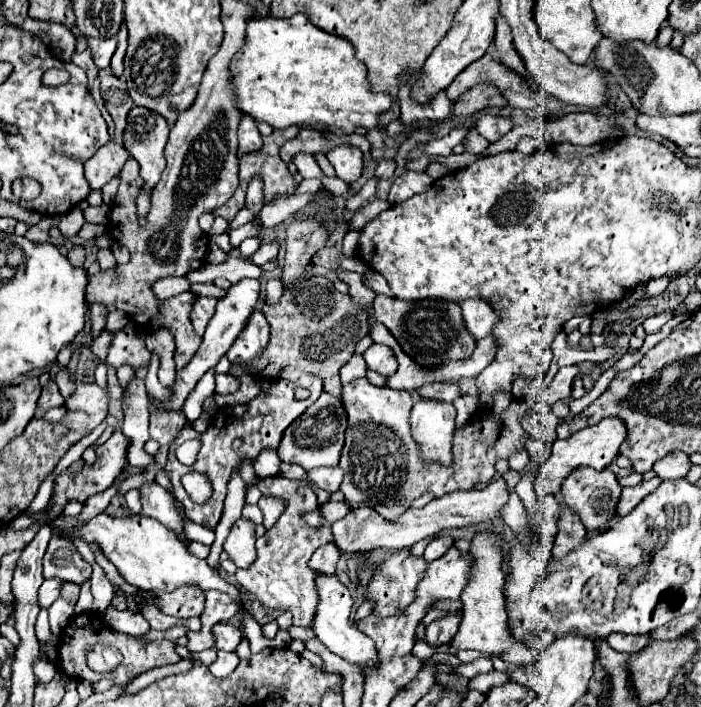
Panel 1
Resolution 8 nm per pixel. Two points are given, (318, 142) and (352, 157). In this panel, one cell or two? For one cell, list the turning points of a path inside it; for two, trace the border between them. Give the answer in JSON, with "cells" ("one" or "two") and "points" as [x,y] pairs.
{"cells":"two","points":[[327,155],[327,153],[330,152],[330,150],[345,145],[353,145],[353,147],[359,148],[363,152],[363,154]]}

